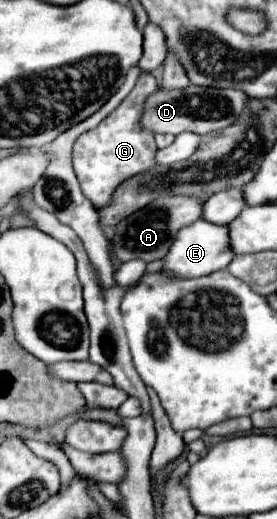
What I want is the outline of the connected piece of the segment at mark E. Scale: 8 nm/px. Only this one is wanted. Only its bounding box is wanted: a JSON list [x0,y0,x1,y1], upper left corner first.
[164,221,234,277]

